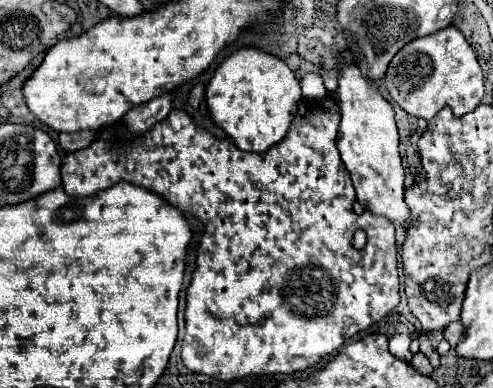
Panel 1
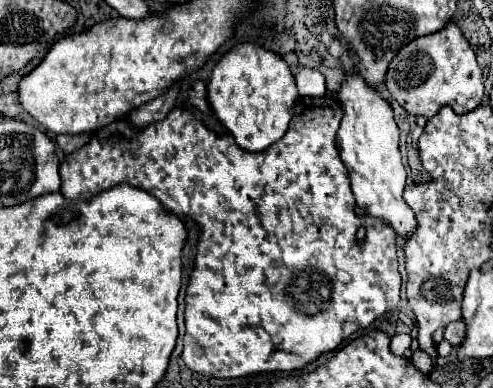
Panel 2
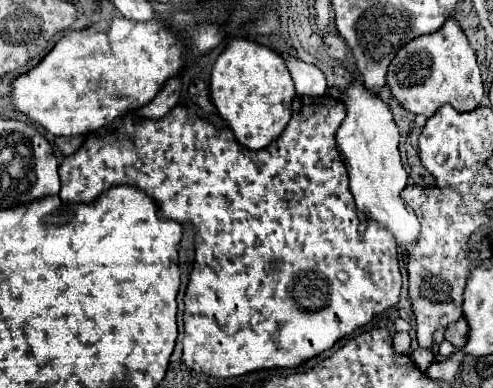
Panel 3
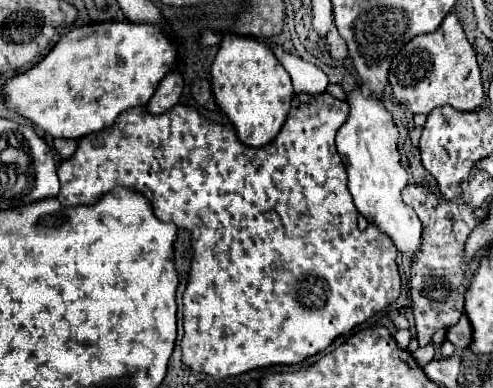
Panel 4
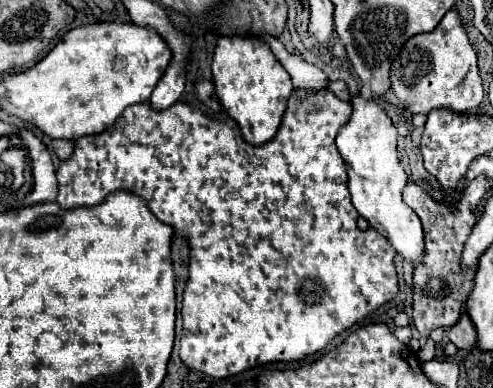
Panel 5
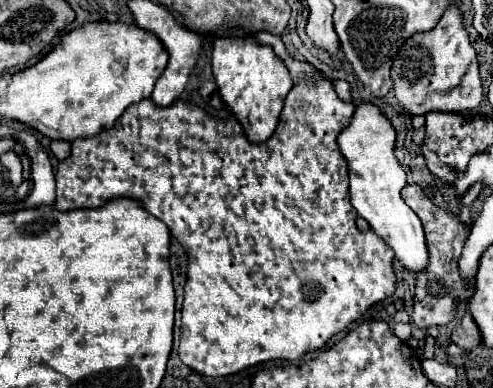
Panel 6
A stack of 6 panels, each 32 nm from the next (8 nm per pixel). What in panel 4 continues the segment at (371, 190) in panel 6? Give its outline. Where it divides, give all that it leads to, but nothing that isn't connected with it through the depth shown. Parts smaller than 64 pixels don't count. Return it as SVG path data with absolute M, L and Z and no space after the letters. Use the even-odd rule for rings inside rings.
M354 90L348 94L346 102L350 104L350 116L336 134L336 148L348 170L348 188L354 198L354 206L370 224L392 238L398 252L414 258L416 250L422 246L422 224L416 212L404 204L400 196L402 188L408 184L408 174L402 170L396 146L398 128L378 98L366 98L360 90Z

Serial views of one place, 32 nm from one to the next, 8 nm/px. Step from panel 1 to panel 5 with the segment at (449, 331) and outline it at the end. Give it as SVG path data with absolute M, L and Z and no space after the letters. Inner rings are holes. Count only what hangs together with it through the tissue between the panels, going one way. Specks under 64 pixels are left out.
M462 314L458 324L454 324L450 328L450 334L448 334L450 342L454 342L460 350L472 350L477 342L477 333L475 326L468 318L468 314Z

